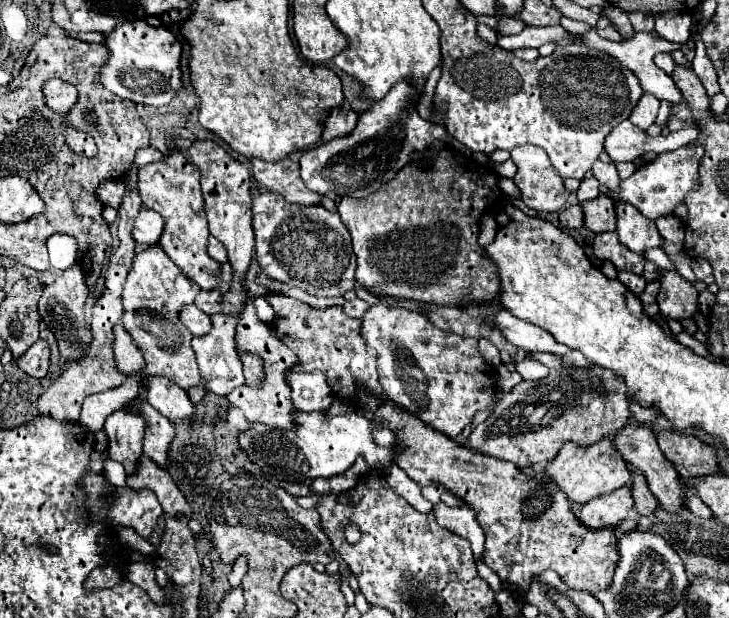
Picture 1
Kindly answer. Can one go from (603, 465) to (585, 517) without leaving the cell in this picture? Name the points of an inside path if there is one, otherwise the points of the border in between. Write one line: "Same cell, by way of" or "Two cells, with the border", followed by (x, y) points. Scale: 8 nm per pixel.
Two cells, with the border (583, 504), (597, 498), (599, 495), (609, 494), (611, 491), (631, 483)

